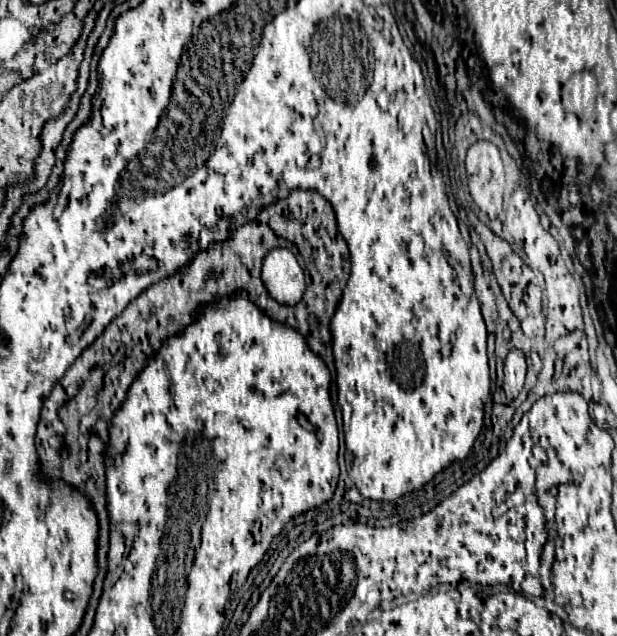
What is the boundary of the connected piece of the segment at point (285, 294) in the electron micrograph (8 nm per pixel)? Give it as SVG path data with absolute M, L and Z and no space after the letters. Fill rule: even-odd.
M272 249L268 257L264 257L262 269L264 285L268 285L268 293L276 297L276 301L285 305L295 305L302 299L305 291L305 276L302 267L296 261L296 255L288 249Z

